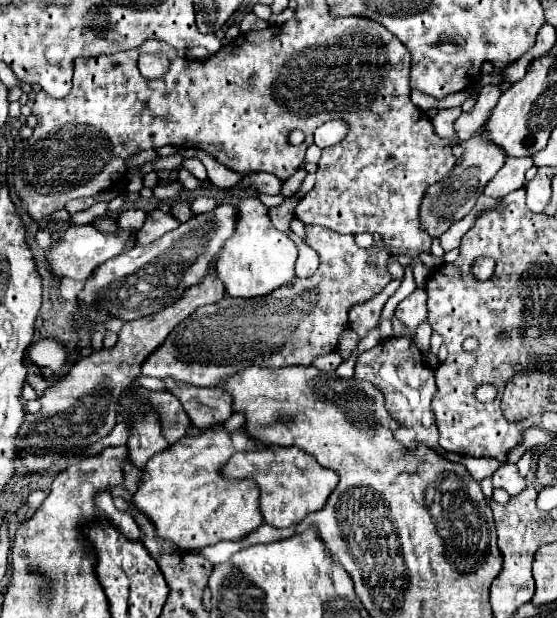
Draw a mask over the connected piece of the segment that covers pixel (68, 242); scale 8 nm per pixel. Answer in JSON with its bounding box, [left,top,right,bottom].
[49,223,137,281]

